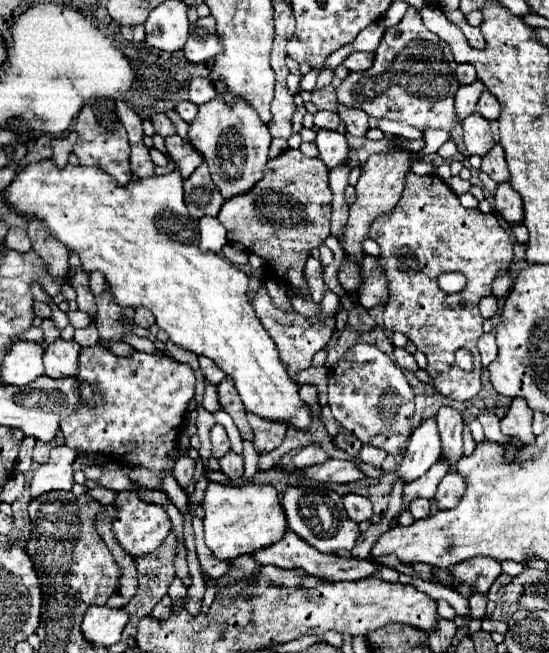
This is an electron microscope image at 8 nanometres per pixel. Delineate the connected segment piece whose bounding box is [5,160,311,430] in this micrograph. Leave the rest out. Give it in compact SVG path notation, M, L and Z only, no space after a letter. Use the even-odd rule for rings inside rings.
M47 160L23 168L5 192L5 202L9 206L27 214L27 218L41 220L51 228L57 240L69 250L75 250L85 272L101 270L121 306L149 308L155 314L157 326L169 334L169 340L175 346L211 358L227 376L231 376L247 412L265 420L285 422L297 430L309 430L311 416L307 404L299 396L299 384L289 378L273 338L249 304L249 276L223 256L199 250L199 224L183 202L183 178L177 170L167 176L131 180L127 186L121 186L97 166L67 164L59 168L53 160Z

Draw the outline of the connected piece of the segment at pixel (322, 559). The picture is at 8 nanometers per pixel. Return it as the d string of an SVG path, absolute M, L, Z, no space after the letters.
M291 530L285 532L285 538L277 542L277 546L269 546L269 550L261 550L261 554L253 554L253 558L259 564L271 564L277 568L287 568L287 570L301 568L311 576L319 576L327 580L361 580L375 576L375 572L379 570L379 566L373 560L353 560L353 558L345 560L335 554L321 554L319 550L313 550L313 546L309 546L307 542L301 542L301 538L297 538Z

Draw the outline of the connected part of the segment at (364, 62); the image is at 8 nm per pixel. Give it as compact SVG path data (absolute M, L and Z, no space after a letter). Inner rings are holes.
M353 52L345 62L343 66L351 72L365 72L373 66L373 52Z

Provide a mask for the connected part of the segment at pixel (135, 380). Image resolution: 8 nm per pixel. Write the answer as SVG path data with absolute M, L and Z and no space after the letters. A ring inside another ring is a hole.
M87 346L81 348L79 352L79 370L75 374L77 384L87 382L93 390L93 404L95 408L91 410L87 402L81 398L79 406L65 418L61 418L59 426L65 436L65 444L71 448L81 448L85 452L99 452L105 456L111 456L119 460L121 464L131 466L133 470L149 470L153 474L135 474L131 472L131 482L137 484L139 488L145 490L163 490L161 480L163 476L155 476L157 472L163 470L173 470L175 458L171 458L173 450L177 448L179 432L185 422L185 412L187 404L193 398L195 392L195 374L187 364L181 364L173 358L167 358L161 352L149 354L149 352L139 352L135 350L131 356L115 356L103 346Z

